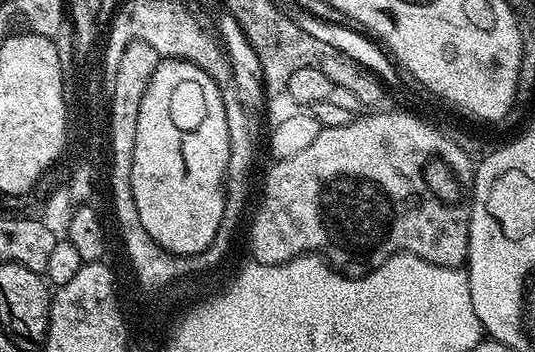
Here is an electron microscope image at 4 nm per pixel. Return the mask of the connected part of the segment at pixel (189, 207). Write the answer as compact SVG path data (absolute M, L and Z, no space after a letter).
M163 58L148 81L144 101L140 101L140 118L136 120L136 149L132 153L132 177L130 178L132 197L136 201L140 221L143 222L144 229L148 229L148 233L152 236L152 241L156 241L156 245L160 245L165 251L174 255L194 255L204 253L208 249L213 238L216 237L217 230L220 228L221 218L224 217L224 184L226 182L228 161L228 119L225 116L224 96L220 93L216 81L212 81L212 77L208 77L208 73L204 73L204 69L200 69L195 63L190 63L184 59Z

